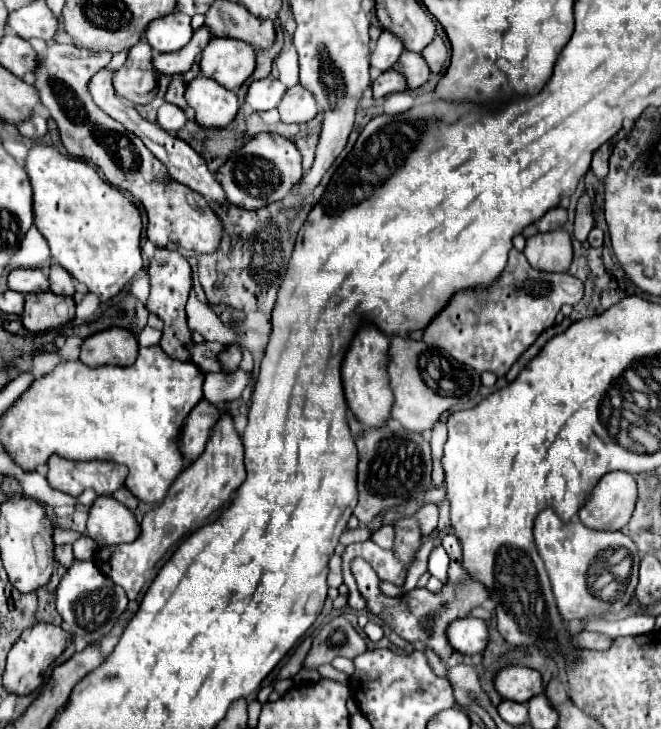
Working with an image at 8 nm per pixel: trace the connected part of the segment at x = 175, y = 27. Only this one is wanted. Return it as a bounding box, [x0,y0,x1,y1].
[144,12,192,52]

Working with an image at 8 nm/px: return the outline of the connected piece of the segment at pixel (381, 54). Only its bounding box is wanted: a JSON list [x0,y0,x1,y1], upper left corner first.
[370,30,404,72]

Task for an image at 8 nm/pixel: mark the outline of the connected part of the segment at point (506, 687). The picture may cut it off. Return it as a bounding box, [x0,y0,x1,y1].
[494,666,544,702]

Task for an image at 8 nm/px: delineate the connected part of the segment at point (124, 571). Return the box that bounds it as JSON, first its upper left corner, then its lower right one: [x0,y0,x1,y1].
[94,414,246,600]

